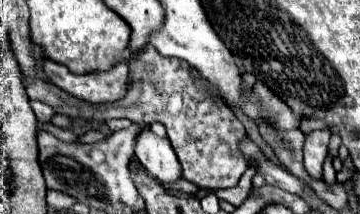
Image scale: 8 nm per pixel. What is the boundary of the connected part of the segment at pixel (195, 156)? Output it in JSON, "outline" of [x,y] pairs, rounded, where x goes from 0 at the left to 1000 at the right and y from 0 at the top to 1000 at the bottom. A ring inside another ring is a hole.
{"outline":[[[414,215],[414,234],[397,234],[381,271],[369,271],[364,290],[358,290],[358,318],[364,318],[364,383],[358,383],[358,411],[353,411],[353,430],[347,430],[347,449],[336,458],[336,467],[325,467],[325,477],[303,477],[303,486],[281,486],[281,495],[253,495],[247,477],[236,477],[236,467],[219,467],[219,458],[208,458],[208,449],[197,449],[197,439],[181,439],[169,411],[158,411],[158,402],[147,402],[147,393],[136,393],[136,383],[125,383],[125,374],[103,374],[103,383],[69,383],[69,364],[64,364],[64,393],[69,393],[69,421],[75,421],[75,449],[86,458],[86,467],[114,467],[114,477],[125,477],[125,486],[136,486],[158,533],[181,533],[181,542],[192,542],[192,551],[231,551],[231,561],[297,561],[297,551],[358,551],[358,561],[369,561],[369,570],[408,570],[408,579],[419,579],[419,570],[447,570],[447,579],[458,579],[458,598],[464,598],[464,645],[475,654],[475,682],[486,692],[486,720],[492,720],[492,738],[497,738],[497,757],[503,757],[503,776],[508,776],[508,832],[514,841],[525,841],[525,850],[536,850],[536,860],[547,860],[553,879],[575,879],[575,888],[597,888],[597,879],[642,879],[642,869],[658,869],[658,850],[664,850],[664,832],[669,832],[669,813],[692,785],[692,776],[703,776],[703,757],[686,738],[686,729],[675,729],[669,720],[669,701],[664,701],[664,664],[669,654],[681,654],[686,645],[686,617],[681,617],[681,589],[669,579],[669,561],[647,533],[647,514],[619,477],[619,458],[608,449],[608,421],[575,374],[575,364],[564,364],[536,308],[525,308],[519,290],[508,290],[508,280],[497,280],[497,271],[458,271],[458,262],[447,262],[425,215]]]}

